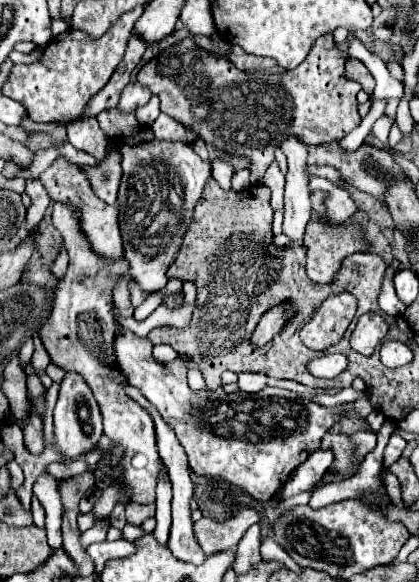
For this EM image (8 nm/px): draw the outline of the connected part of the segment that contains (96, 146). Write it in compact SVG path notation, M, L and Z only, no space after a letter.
M95 118L69 122L67 124L67 138L77 150L85 150L97 160L103 160L107 154L109 136L99 128Z

